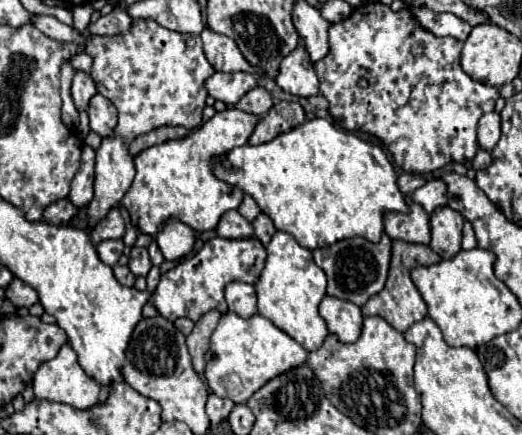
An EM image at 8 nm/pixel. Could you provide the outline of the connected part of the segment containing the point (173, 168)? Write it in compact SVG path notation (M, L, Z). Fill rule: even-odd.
M237 108L215 112L215 116L191 136L181 140L169 140L143 150L135 158L135 180L121 200L131 216L131 222L137 224L139 232L155 236L169 216L191 226L195 232L207 232L217 228L225 212L237 210L245 192L219 180L213 172L213 160L225 156L237 146L245 146L249 136L253 134L253 128L257 126L257 120L259 116L241 112Z

